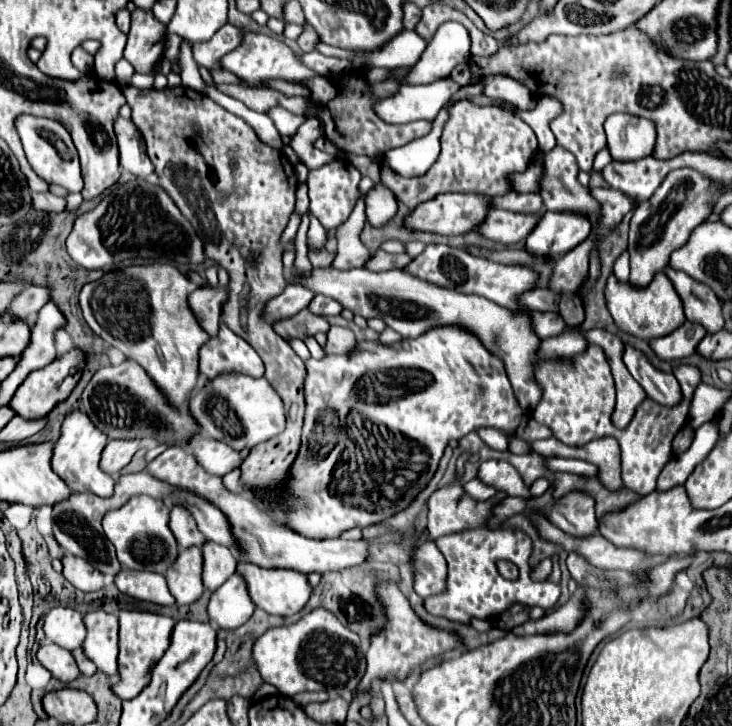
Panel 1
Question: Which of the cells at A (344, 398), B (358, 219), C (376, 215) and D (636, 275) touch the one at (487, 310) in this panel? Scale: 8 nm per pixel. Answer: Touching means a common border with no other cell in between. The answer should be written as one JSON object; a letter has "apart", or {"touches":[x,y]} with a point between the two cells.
{"A":{"touches":[486,348]},"B":{"touches":[345,269]},"C":"apart","D":"apart"}

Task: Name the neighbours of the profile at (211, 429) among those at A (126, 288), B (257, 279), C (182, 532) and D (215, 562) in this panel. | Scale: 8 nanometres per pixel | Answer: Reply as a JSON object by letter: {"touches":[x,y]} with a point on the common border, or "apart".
{"A":{"touches":[192,392]},"B":{"touches":[283,409]},"C":"apart","D":"apart"}

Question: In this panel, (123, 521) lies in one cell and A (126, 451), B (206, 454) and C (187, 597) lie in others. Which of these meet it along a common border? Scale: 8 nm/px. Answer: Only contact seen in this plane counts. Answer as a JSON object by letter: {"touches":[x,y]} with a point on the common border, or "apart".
{"A":"apart","B":"apart","C":{"touches":[173,562]}}

